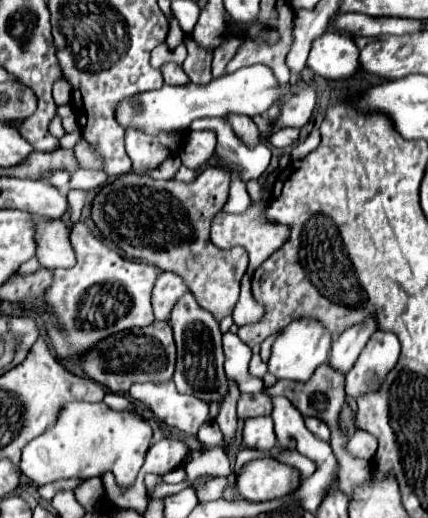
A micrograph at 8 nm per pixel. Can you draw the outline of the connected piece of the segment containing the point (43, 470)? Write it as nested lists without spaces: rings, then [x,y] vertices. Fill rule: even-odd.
[[[68,403],[56,425],[22,449],[22,473],[42,487],[64,477],[88,479],[112,471],[118,485],[128,489],[142,469],[150,439],[152,427],[132,413],[112,411],[106,403]]]

